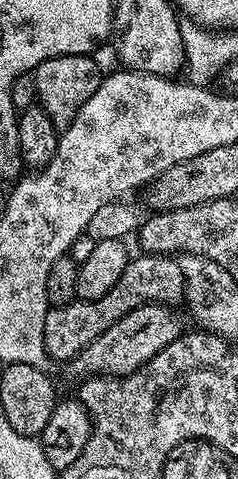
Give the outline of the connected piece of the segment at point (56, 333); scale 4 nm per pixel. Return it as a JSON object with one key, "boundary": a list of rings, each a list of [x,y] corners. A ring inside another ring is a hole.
{"boundary":[[[146,253],[132,258],[121,281],[105,293],[100,299],[74,298],[70,303],[59,306],[48,306],[45,317],[45,349],[52,360],[70,361],[80,355],[97,337],[101,337],[125,313],[137,309],[143,303],[174,304],[174,299],[182,300],[185,295],[181,265],[174,258]]]}

